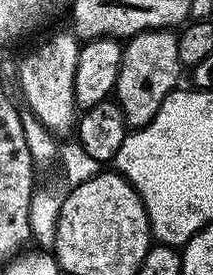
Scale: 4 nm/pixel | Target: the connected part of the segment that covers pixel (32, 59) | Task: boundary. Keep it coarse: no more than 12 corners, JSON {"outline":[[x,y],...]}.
{"outline":[[57,31],[20,56],[24,104],[55,135],[76,126],[81,43]]}

